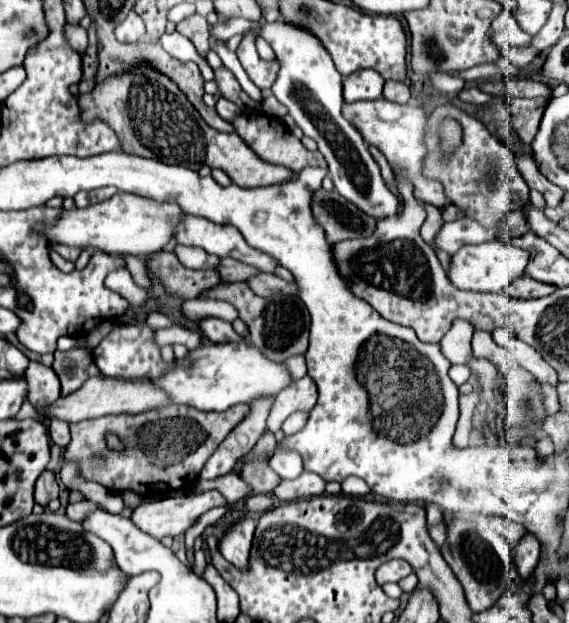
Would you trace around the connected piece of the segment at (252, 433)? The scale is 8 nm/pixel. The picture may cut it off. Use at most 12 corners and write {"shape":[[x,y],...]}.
{"shape":[[256,397],[248,415],[206,461],[200,479],[232,471],[266,431],[272,397]]}

